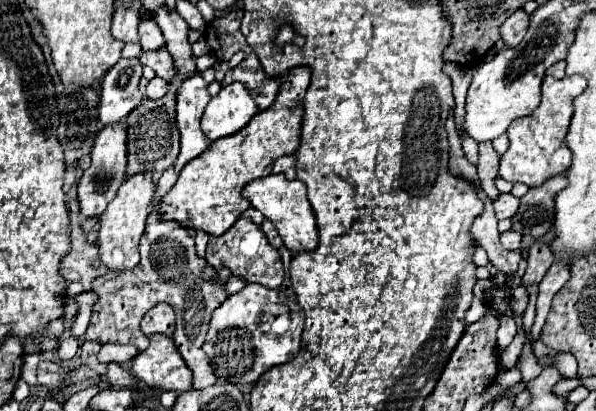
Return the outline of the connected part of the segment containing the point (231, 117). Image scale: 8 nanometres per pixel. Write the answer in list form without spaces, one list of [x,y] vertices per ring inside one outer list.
[[[233,82],[211,98],[201,118],[201,130],[209,140],[219,140],[239,132],[257,112],[259,108],[245,86]]]

